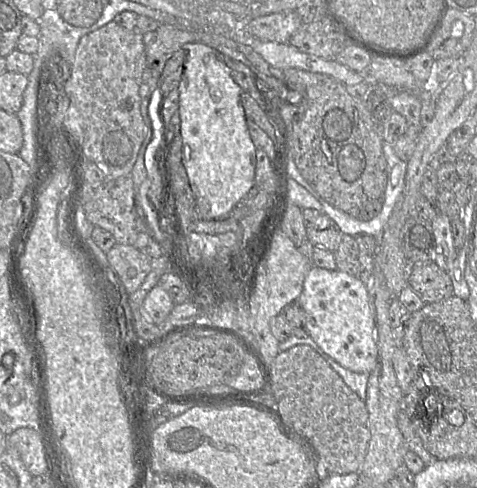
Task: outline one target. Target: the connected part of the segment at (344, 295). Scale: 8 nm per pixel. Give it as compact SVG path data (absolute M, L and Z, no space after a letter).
M312 266L303 283L298 303L306 314L308 336L344 368L370 373L377 364L375 321L367 286L357 276L338 269Z

